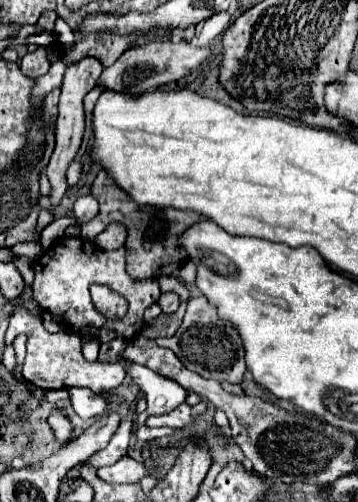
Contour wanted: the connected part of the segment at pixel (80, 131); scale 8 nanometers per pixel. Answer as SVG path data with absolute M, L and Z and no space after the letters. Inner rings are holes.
M85 57L73 65L69 65L69 69L65 69L65 77L63 77L63 91L61 91L61 97L59 97L59 117L55 121L55 137L57 137L57 145L55 145L55 151L51 155L51 161L47 165L47 177L51 181L51 201L53 201L53 207L59 205L61 197L65 195L67 191L67 181L65 181L65 173L67 173L67 167L69 163L75 159L81 143L83 143L83 135L85 135L85 109L83 109L83 97L95 87L97 83L97 77L101 75L103 67L101 63L95 59L95 57Z

